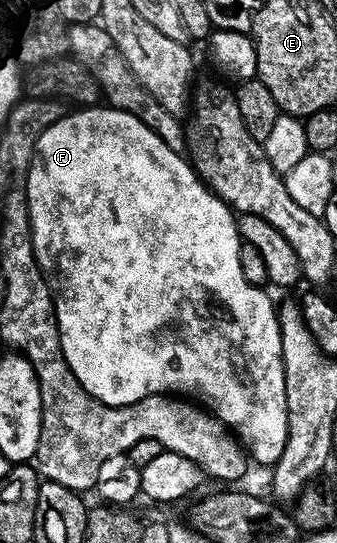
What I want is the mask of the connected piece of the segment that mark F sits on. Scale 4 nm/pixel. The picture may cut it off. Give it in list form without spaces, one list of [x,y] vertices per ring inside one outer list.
[[[76,108],[76,113],[68,112],[45,127],[37,139],[33,159],[25,174],[27,218],[31,224],[31,246],[35,260],[39,262],[44,274],[59,273],[54,281],[58,293],[55,297],[55,322],[59,328],[59,342],[65,363],[69,363],[73,375],[77,375],[81,387],[85,387],[89,395],[106,405],[125,405],[152,395],[186,395],[198,399],[239,438],[252,462],[260,461],[266,467],[274,466],[285,447],[287,434],[283,344],[276,302],[271,302],[260,286],[251,285],[249,279],[241,275],[241,238],[236,214],[231,206],[215,196],[200,181],[187,157],[169,148],[152,129],[141,123],[141,119],[120,109],[99,108]]]

